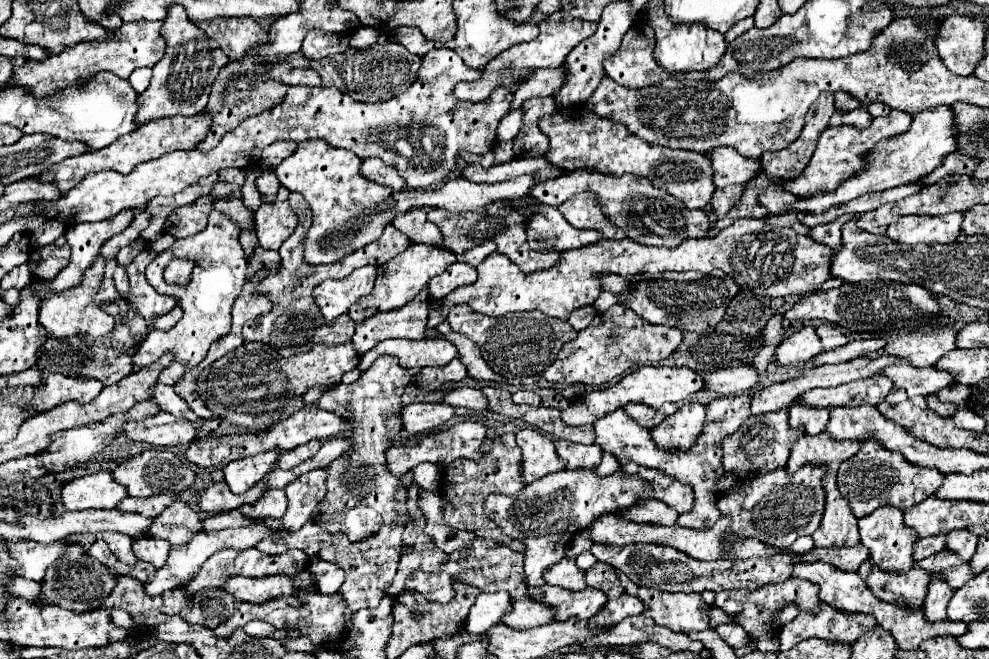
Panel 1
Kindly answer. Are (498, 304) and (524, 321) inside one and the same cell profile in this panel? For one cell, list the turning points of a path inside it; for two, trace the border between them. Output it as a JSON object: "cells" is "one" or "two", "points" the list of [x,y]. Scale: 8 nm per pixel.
{"cells":"two","points":[[446,321],[449,312],[459,304],[469,305],[475,312],[490,317],[501,317],[524,311],[539,311],[547,316],[568,321]]}

